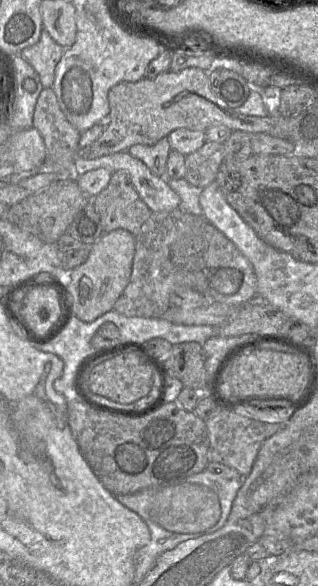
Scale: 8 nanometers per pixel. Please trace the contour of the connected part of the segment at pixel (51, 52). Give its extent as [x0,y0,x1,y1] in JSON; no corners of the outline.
[20,27,65,88]

